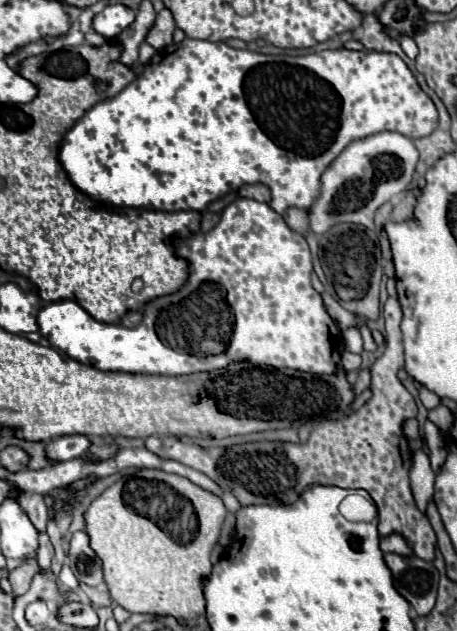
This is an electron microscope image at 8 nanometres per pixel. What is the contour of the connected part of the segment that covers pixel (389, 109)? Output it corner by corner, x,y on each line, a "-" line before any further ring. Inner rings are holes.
185,38
179,44
171,44
145,64
143,72
123,88
115,98
105,98
95,104
63,138
59,160
69,174
71,182
91,196
97,202
107,202
113,206
127,206
127,208
153,208
163,212
175,210
203,210
209,202
221,198
223,194
239,190
243,184
267,184
271,190
271,208
283,214
287,208
303,208
309,210
319,196
321,190
321,174
329,168
329,164
341,154
341,150
357,138
365,138
383,130
399,132
411,140
429,136
439,124
437,108
433,100
419,88
417,78
407,68
407,64
393,52
377,52
377,50
323,50
305,56
289,56
289,54
257,54
251,50
235,50
225,42
209,42
209,40
195,40

